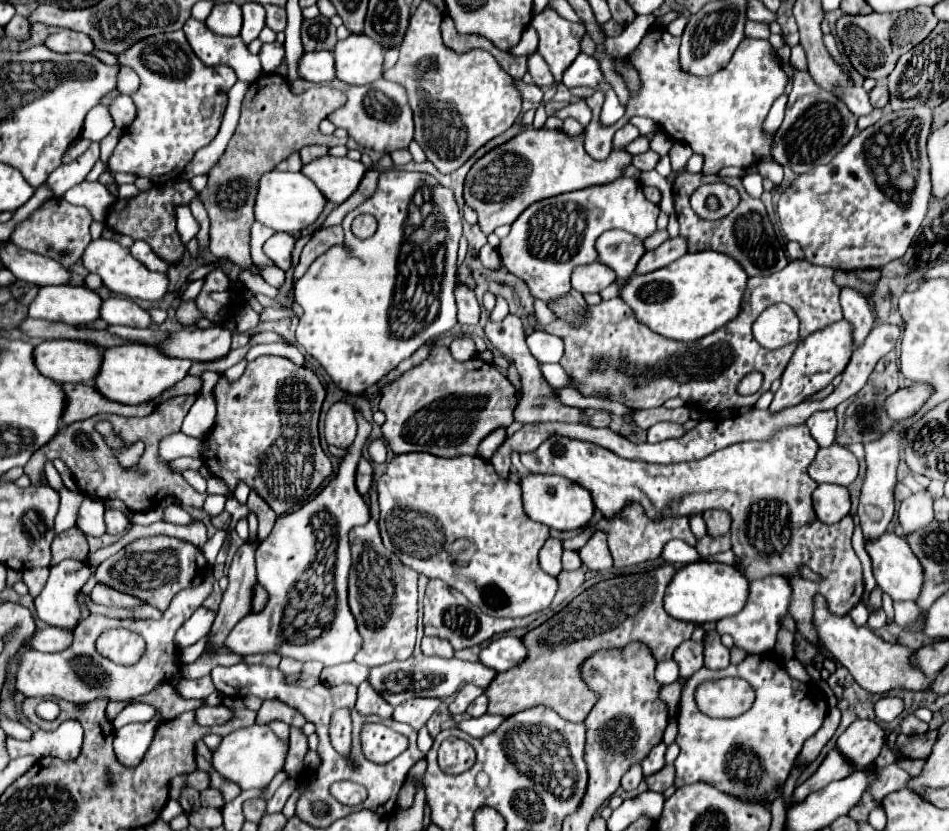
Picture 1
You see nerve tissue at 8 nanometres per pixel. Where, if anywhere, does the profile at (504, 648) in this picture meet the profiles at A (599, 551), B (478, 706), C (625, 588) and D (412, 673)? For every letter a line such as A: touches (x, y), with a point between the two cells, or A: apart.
A: apart
B: apart
C: touches (522, 661)
D: touches (487, 667)

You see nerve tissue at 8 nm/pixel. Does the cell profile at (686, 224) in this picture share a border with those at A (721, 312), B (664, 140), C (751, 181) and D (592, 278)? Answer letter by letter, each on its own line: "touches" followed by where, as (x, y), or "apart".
A: touches (724, 254)
B: touches (671, 148)
C: touches (746, 191)
D: apart

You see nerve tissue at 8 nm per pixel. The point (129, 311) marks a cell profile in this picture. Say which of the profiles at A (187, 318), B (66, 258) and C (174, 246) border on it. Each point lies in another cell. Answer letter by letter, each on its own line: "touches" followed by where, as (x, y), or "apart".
A: apart
B: apart
C: apart

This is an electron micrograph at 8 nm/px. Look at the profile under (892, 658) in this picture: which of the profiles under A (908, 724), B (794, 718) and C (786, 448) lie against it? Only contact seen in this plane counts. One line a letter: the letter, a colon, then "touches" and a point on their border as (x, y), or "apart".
A: apart
B: apart
C: touches (826, 610)

